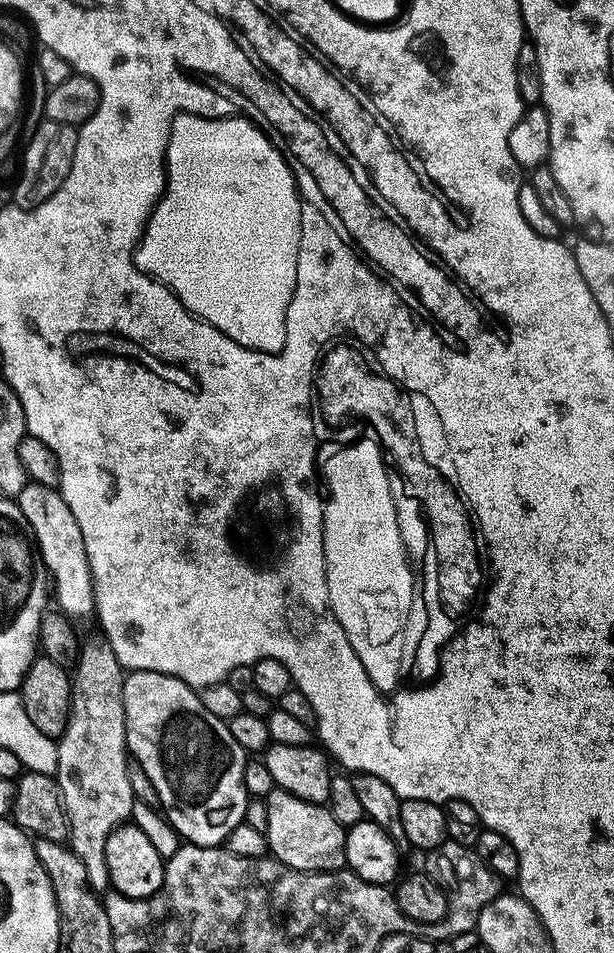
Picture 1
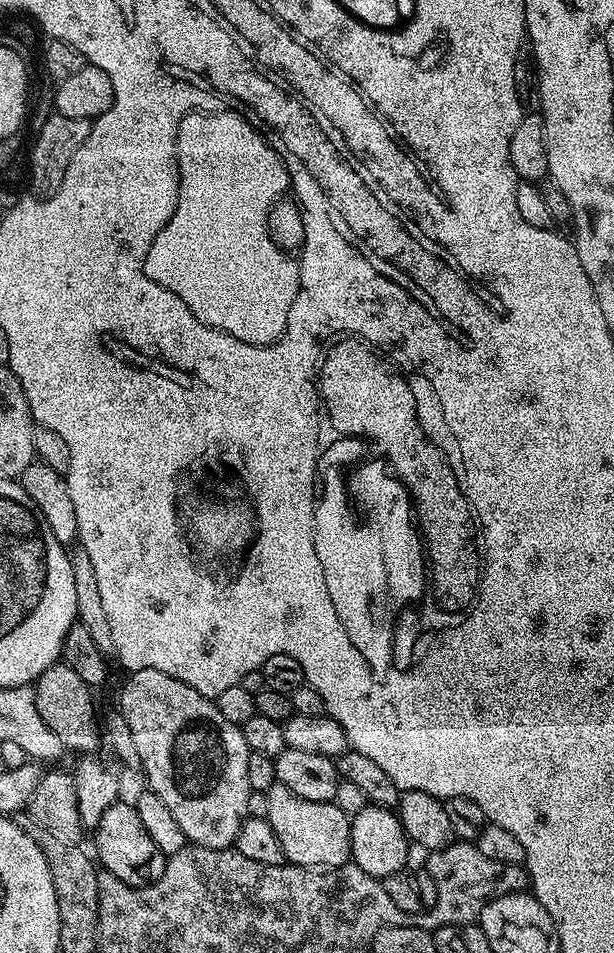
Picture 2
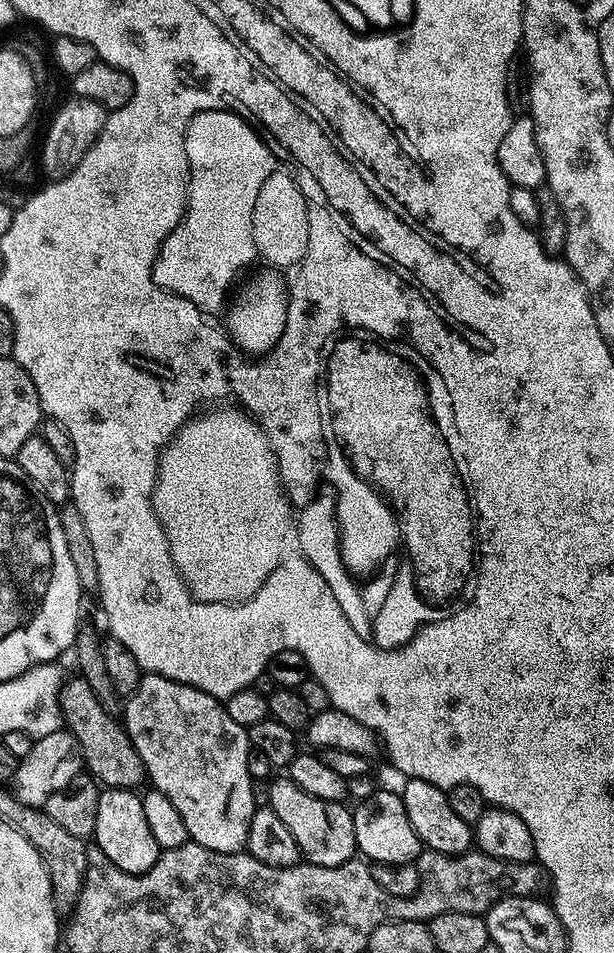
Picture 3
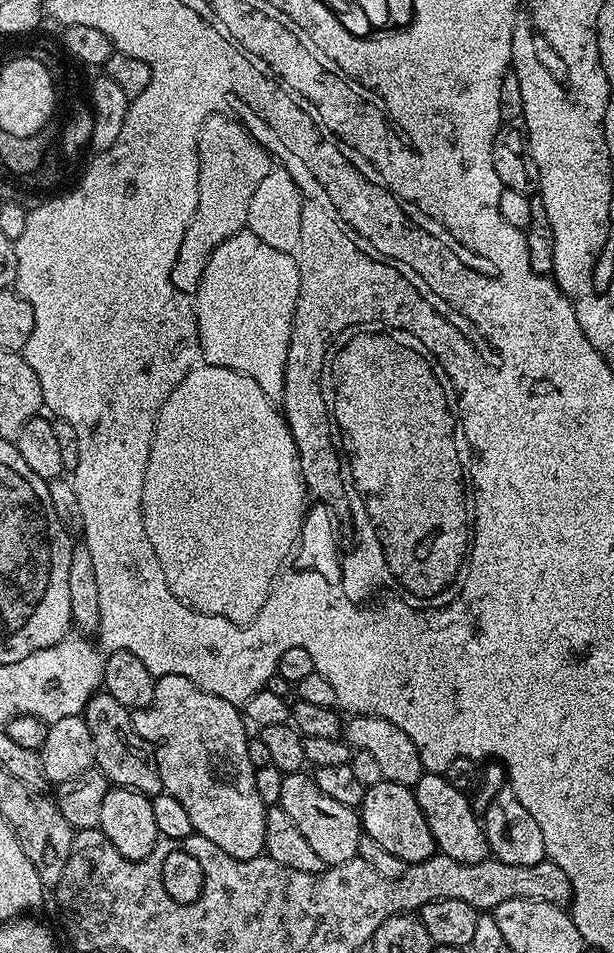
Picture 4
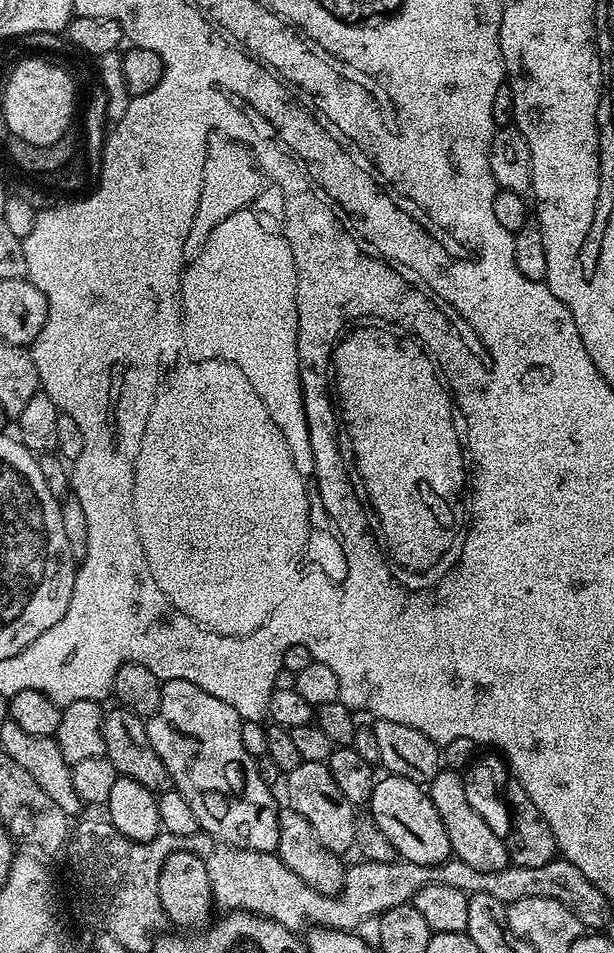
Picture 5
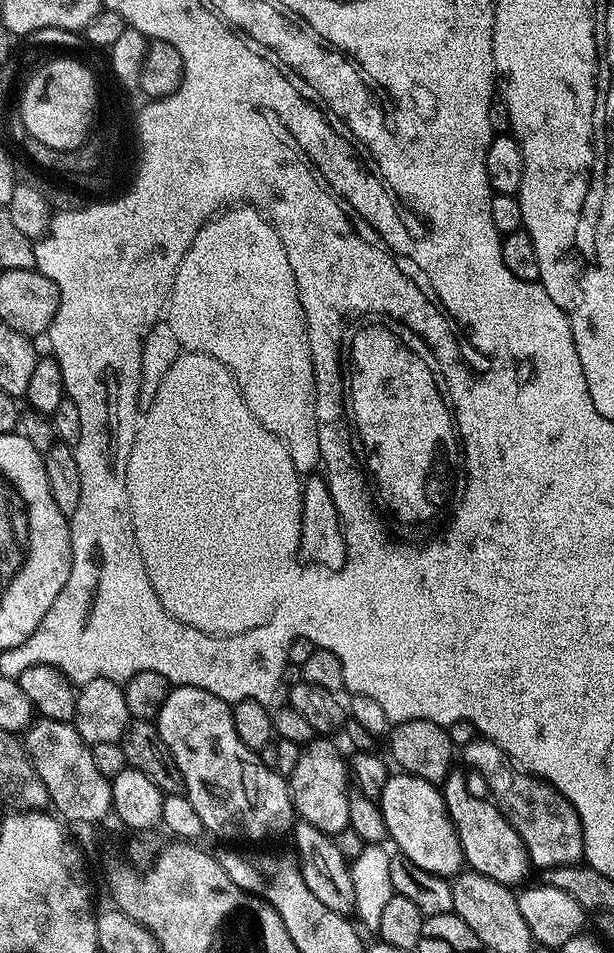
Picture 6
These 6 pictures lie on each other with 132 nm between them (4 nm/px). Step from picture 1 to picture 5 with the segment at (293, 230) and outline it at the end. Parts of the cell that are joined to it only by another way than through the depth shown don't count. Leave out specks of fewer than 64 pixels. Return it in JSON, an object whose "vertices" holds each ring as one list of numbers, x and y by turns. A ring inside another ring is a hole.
{"vertices":[[223,134,209,135,198,210,192,213,190,234,184,238,185,257,191,258,199,254,210,230,214,230,222,218,230,218,230,214,249,207,255,201,262,189,260,180,262,181,262,173,256,157,239,140,229,140]]}

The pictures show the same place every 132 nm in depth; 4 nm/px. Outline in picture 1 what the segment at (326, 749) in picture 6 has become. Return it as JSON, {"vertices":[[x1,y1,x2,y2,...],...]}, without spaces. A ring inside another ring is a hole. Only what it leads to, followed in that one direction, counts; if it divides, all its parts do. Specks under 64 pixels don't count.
{"vertices":[[276,787,266,798,269,853,286,866,303,872,338,872,347,865,345,828,323,804,311,804]]}

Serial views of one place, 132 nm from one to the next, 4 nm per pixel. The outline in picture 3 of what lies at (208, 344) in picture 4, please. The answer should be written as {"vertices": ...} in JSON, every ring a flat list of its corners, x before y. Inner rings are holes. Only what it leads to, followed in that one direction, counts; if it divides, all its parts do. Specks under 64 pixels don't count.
{"vertices":[[266,271,268,272,256,272,244,285,241,283,235,289,226,308,227,335,241,353,251,354,256,358,263,357,282,338,286,326,286,314,288,313,289,281,287,279,284,281,280,277,283,275,279,271],[248,352,253,352,253,354]]}

